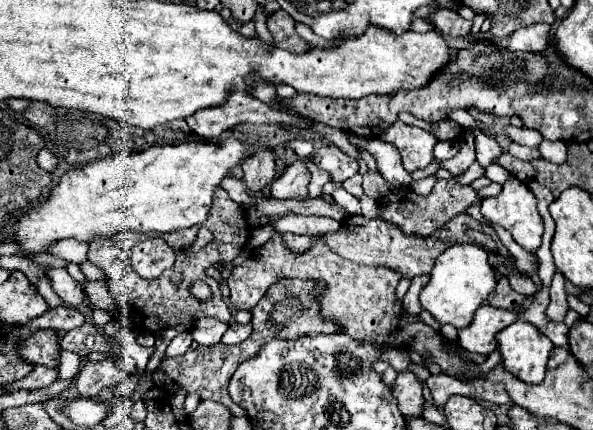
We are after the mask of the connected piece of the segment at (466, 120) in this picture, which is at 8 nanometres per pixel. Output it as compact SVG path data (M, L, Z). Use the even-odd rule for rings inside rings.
M454 110L454 112L450 112L450 116L448 116L450 120L454 120L454 122L458 122L460 126L472 126L472 128L476 128L476 120L466 112L466 110Z

